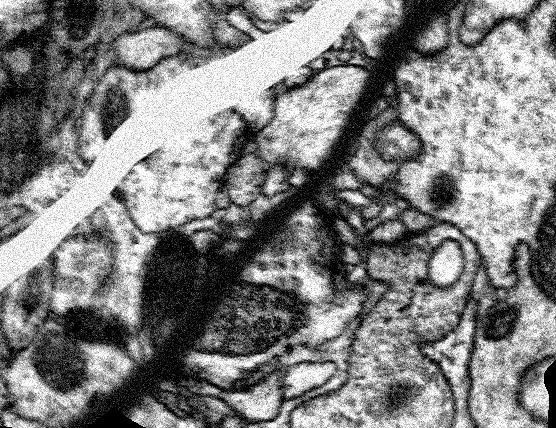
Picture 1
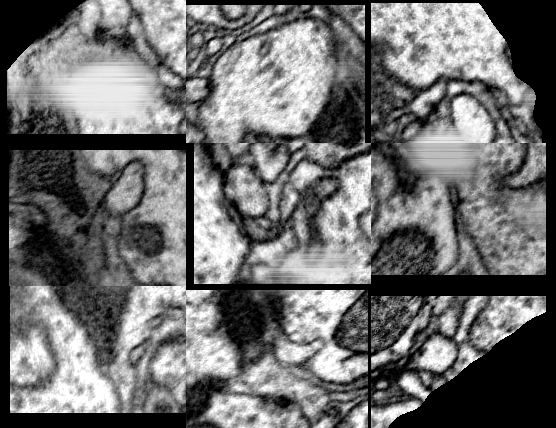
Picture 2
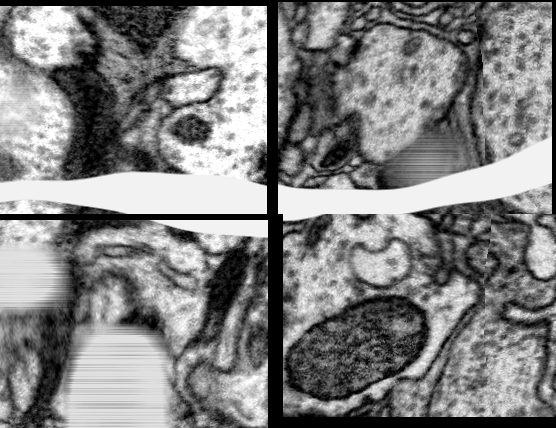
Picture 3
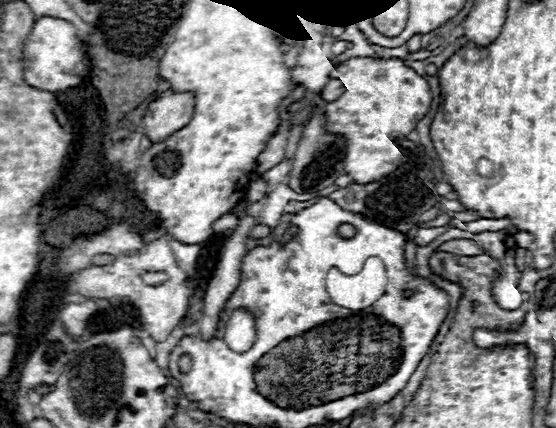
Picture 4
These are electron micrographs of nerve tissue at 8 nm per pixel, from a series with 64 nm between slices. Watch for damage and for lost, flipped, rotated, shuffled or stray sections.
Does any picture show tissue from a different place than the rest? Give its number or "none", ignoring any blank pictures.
none

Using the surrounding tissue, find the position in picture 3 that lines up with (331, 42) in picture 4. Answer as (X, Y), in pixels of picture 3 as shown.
(356, 18)

